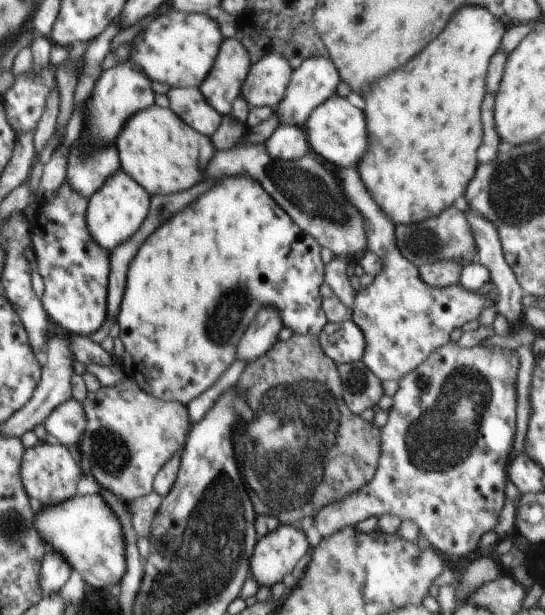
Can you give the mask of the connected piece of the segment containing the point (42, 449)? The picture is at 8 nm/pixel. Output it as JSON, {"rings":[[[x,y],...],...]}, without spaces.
{"rings":[[[47,440],[35,447],[25,449],[19,473],[29,498],[36,499],[44,507],[72,500],[76,496],[78,482],[84,470],[77,453],[57,441]]]}

